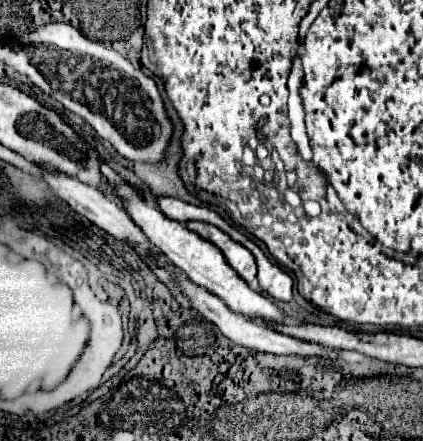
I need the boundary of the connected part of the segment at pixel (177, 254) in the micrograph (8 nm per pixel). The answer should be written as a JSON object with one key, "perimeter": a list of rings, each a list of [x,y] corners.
{"perimeter":[[[109,179],[109,189],[111,189],[111,195],[117,199],[117,203],[121,203],[123,209],[129,213],[129,217],[133,217],[133,223],[145,233],[145,237],[149,237],[149,241],[161,253],[165,253],[175,267],[185,271],[185,275],[195,285],[211,291],[221,301],[225,301],[225,305],[229,305],[229,309],[233,309],[235,313],[241,313],[243,317],[249,317],[251,321],[265,321],[265,323],[277,323],[277,325],[285,323],[285,313],[269,297],[253,291],[233,271],[233,267],[225,261],[225,257],[223,257],[221,249],[217,249],[217,245],[213,245],[211,241],[205,241],[197,233],[191,233],[191,229],[187,229],[183,223],[165,217],[157,207],[149,205],[145,195],[137,187],[133,187],[131,183]]]}

